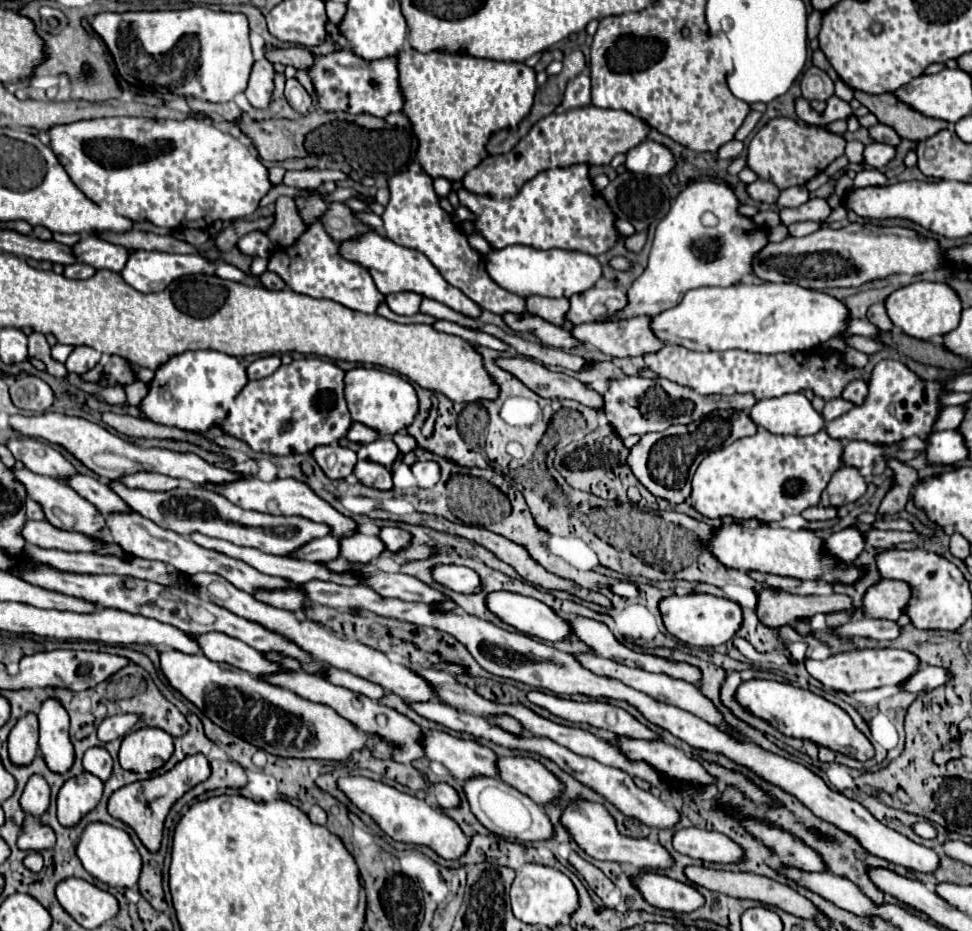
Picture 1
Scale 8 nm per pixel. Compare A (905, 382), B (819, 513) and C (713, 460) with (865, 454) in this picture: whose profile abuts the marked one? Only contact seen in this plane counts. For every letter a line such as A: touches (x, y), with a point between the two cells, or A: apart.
A: touches (866, 441)
B: apart
C: touches (841, 453)

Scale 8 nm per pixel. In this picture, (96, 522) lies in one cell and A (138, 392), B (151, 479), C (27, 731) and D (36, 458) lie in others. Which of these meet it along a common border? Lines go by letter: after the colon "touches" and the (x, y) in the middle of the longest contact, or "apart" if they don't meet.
A: apart
B: apart
C: apart
D: touches (45, 475)

